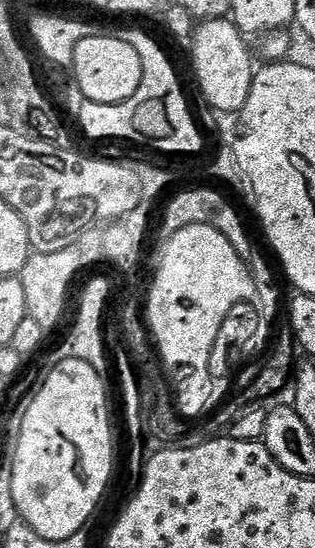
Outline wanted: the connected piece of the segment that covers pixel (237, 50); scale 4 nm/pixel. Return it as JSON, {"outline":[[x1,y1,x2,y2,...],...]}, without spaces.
{"outline":[[230,18,208,19,201,22,194,32,190,47,198,85,205,99,224,115,241,112,251,92,255,63,252,63,246,37]]}

